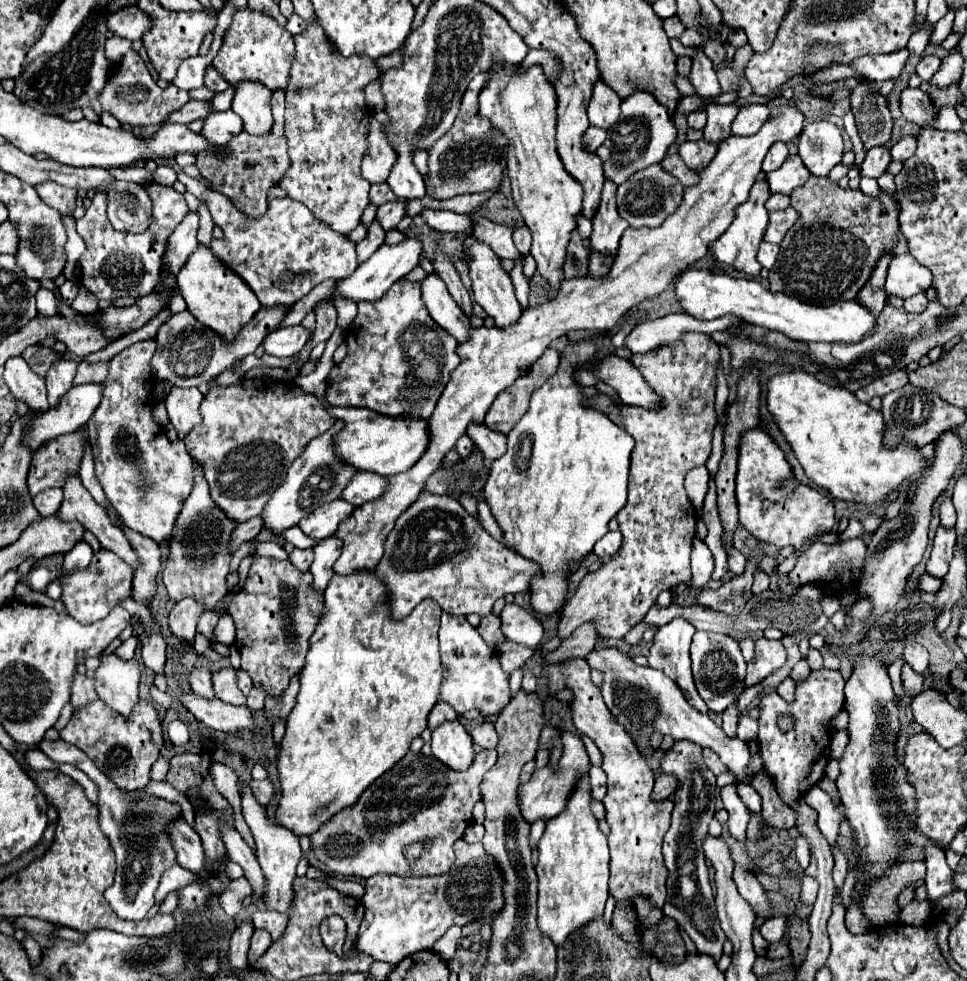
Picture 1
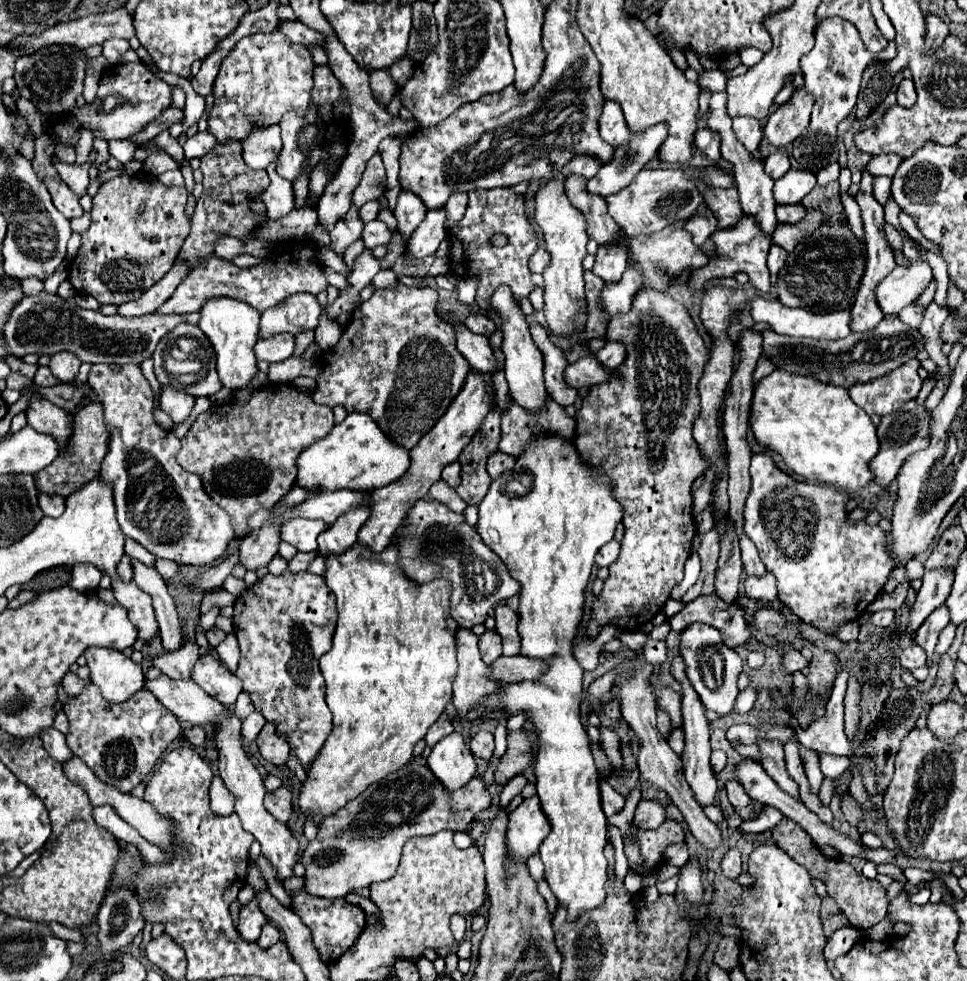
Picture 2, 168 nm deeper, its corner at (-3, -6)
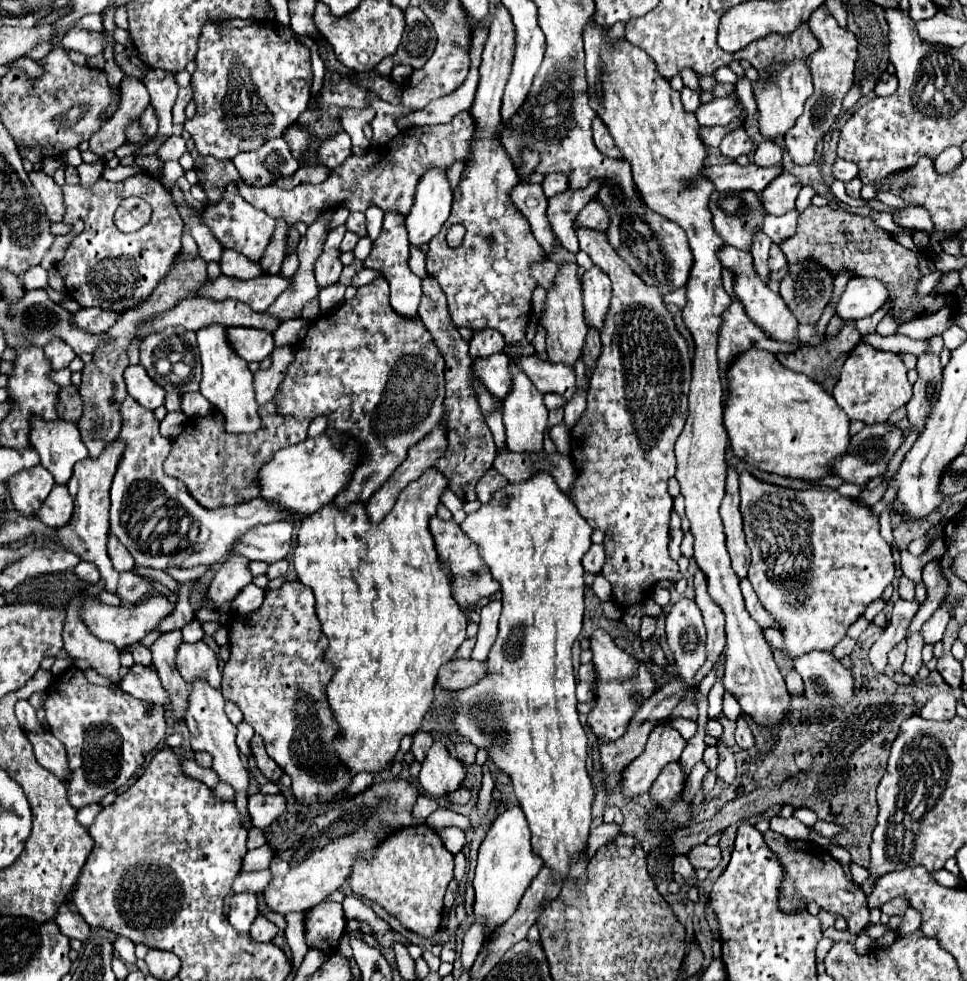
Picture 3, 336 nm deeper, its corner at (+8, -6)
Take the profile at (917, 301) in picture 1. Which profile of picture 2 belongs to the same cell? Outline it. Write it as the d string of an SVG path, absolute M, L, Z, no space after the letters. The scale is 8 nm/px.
M934 301L928 305L926 309L926 315L922 319L922 325L920 325L920 333L924 337L924 343L926 343L926 351L928 351L928 357L938 365L938 371L936 375L932 375L934 381L942 379L948 371L950 371L950 365L948 365L948 357L942 353L942 337L940 337L940 329L942 329L942 323L946 321L948 317L948 309L942 309L938 307Z

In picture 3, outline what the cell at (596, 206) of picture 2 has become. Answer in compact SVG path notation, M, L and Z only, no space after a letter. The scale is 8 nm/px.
M579 227L579 247L601 267L613 281L613 297L607 311L607 319L601 331L601 355L597 369L591 375L587 409L571 429L571 461L577 469L577 479L569 491L571 501L593 527L605 531L605 565L601 575L611 583L611 597L619 609L649 599L653 587L661 579L675 579L679 575L677 561L669 555L669 515L673 509L673 497L667 491L667 483L675 477L677 463L673 445L681 435L687 419L687 395L691 383L691 359L685 337L677 331L669 309L663 303L657 287L643 283L639 275L631 271L625 259L613 251L605 231Z

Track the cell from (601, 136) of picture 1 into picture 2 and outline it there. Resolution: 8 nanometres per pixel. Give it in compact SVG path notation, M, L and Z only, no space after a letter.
M578 155L578 157L572 159L566 167L562 167L562 175L566 177L566 175L576 173L576 175L582 175L582 177L586 177L586 179L592 179L592 177L598 173L598 169L600 169L598 159L586 157L586 155Z

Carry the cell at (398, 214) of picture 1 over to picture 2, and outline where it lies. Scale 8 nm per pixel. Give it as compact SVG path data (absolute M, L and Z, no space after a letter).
M374 219L374 221L370 221L370 223L364 225L362 241L364 241L366 249L372 249L376 245L386 245L390 239L392 239L392 233L388 231L388 227L382 221Z

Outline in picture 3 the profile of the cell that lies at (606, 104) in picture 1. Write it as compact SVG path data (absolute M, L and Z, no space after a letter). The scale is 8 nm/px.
M595 117L595 121L593 121L593 141L595 141L597 149L599 149L603 155L621 159L621 151L615 147L615 143L613 143L609 131L607 131L607 125L605 125L599 117Z

